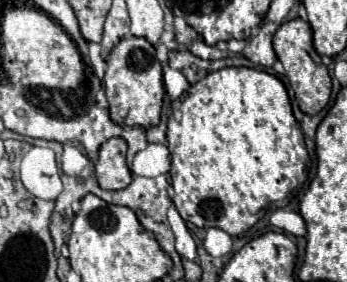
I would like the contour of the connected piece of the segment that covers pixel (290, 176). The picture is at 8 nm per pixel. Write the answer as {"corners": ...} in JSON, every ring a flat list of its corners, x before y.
{"corners":[[221,68,173,100,167,122,167,148,171,152,173,204,185,222,197,226,193,234,199,240,205,236,205,230,199,228,221,228,231,236,247,232,269,208,287,206,307,180,309,154,303,132,293,118,287,90,279,78,263,70]]}

